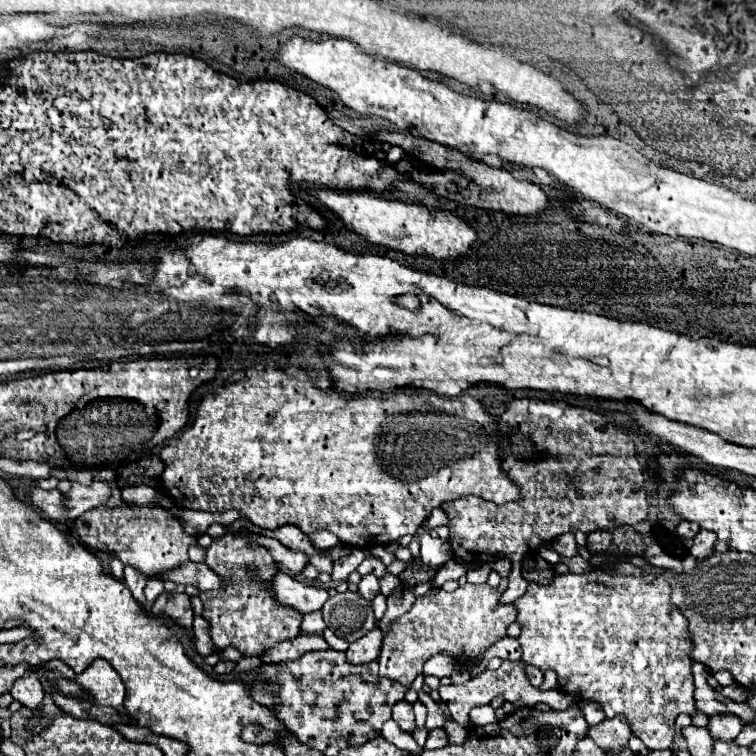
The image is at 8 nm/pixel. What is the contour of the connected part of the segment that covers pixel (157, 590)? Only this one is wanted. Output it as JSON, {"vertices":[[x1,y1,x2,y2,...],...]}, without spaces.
{"vertices":[[151,577,151,579,147,581,147,587,145,587,147,603,151,605,161,593,163,593,163,579,161,579,161,577]]}

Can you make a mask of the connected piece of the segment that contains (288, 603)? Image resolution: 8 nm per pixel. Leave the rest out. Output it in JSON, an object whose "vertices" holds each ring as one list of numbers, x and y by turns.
{"vertices":[[279,571,273,577,269,591,275,601,279,601,285,607,293,607,299,613,311,613,311,611,321,609,329,597,327,589,303,585,283,571]]}

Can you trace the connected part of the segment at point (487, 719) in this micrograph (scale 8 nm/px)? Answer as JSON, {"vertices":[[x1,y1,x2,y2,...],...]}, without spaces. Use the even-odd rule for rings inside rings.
{"vertices":[[489,705,475,707,475,709,471,709,469,719,471,719,473,725,487,725,487,723,493,723,493,721,495,721,495,709,489,707]]}

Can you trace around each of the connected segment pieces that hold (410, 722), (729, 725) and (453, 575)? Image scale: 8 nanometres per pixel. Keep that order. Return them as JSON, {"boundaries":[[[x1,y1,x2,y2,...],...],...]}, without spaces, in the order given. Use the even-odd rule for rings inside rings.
{"boundaries":[[[405,699,399,701,395,707,393,707,393,721,405,729,407,733,413,733,415,729,415,717,413,717,413,705,407,703]],[[713,715,709,717,707,729,717,741,733,741,741,733,743,721,737,721,733,715]],[[452,557,435,573,432,588,441,588,445,582,450,580,458,581,467,572,468,567,462,561]]]}

